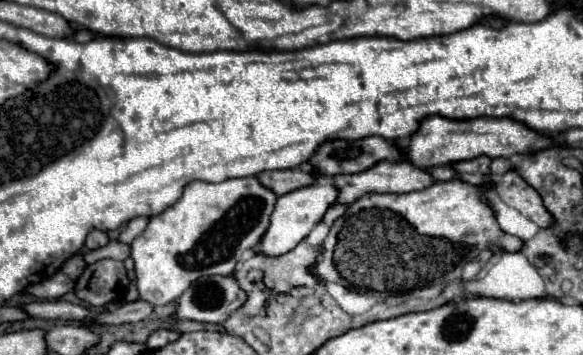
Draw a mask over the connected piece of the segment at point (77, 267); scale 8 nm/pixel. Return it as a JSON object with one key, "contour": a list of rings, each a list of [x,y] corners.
{"contour":[[[74,255],[74,257],[70,257],[70,259],[62,265],[62,271],[64,271],[70,279],[74,279],[74,281],[76,281],[76,279],[82,275],[84,267],[86,267],[86,263],[84,263],[82,255]]]}

